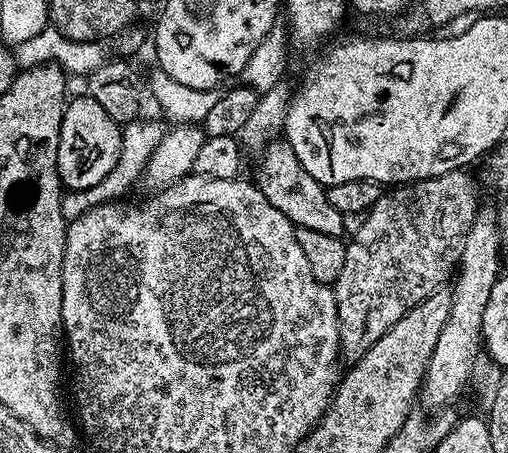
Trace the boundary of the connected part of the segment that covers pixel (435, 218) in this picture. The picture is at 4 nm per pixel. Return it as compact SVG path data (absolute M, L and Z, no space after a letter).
M461 169L450 173L442 173L437 179L418 179L415 183L396 185L391 189L385 190L378 202L367 211L362 229L359 229L358 233L354 233L347 240L346 265L342 265L342 273L338 273L334 284L338 325L340 326L340 353L345 360L355 361L361 359L366 353L366 349L370 349L370 345L374 345L374 341L381 339L406 312L414 309L423 299L430 297L435 291L441 290L445 286L444 282L447 281L448 283L453 278L462 257L467 234L470 233L472 222L475 220L478 210L476 187L472 184L472 179L468 174L467 170Z

